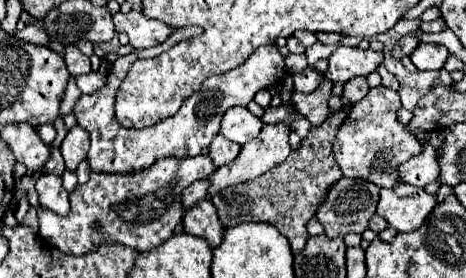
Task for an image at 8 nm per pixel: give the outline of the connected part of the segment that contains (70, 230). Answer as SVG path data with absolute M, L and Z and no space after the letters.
M194 156L194 158L162 158L150 166L150 170L142 170L142 174L90 174L90 180L86 184L78 184L70 192L70 212L66 216L58 216L46 208L38 208L38 218L40 218L40 236L62 250L64 254L86 254L94 246L104 244L104 242L120 242L124 246L130 246L138 252L150 250L164 240L168 240L176 228L176 224L184 216L182 208L182 190L190 186L192 182L210 176L216 170L212 160L208 156Z

